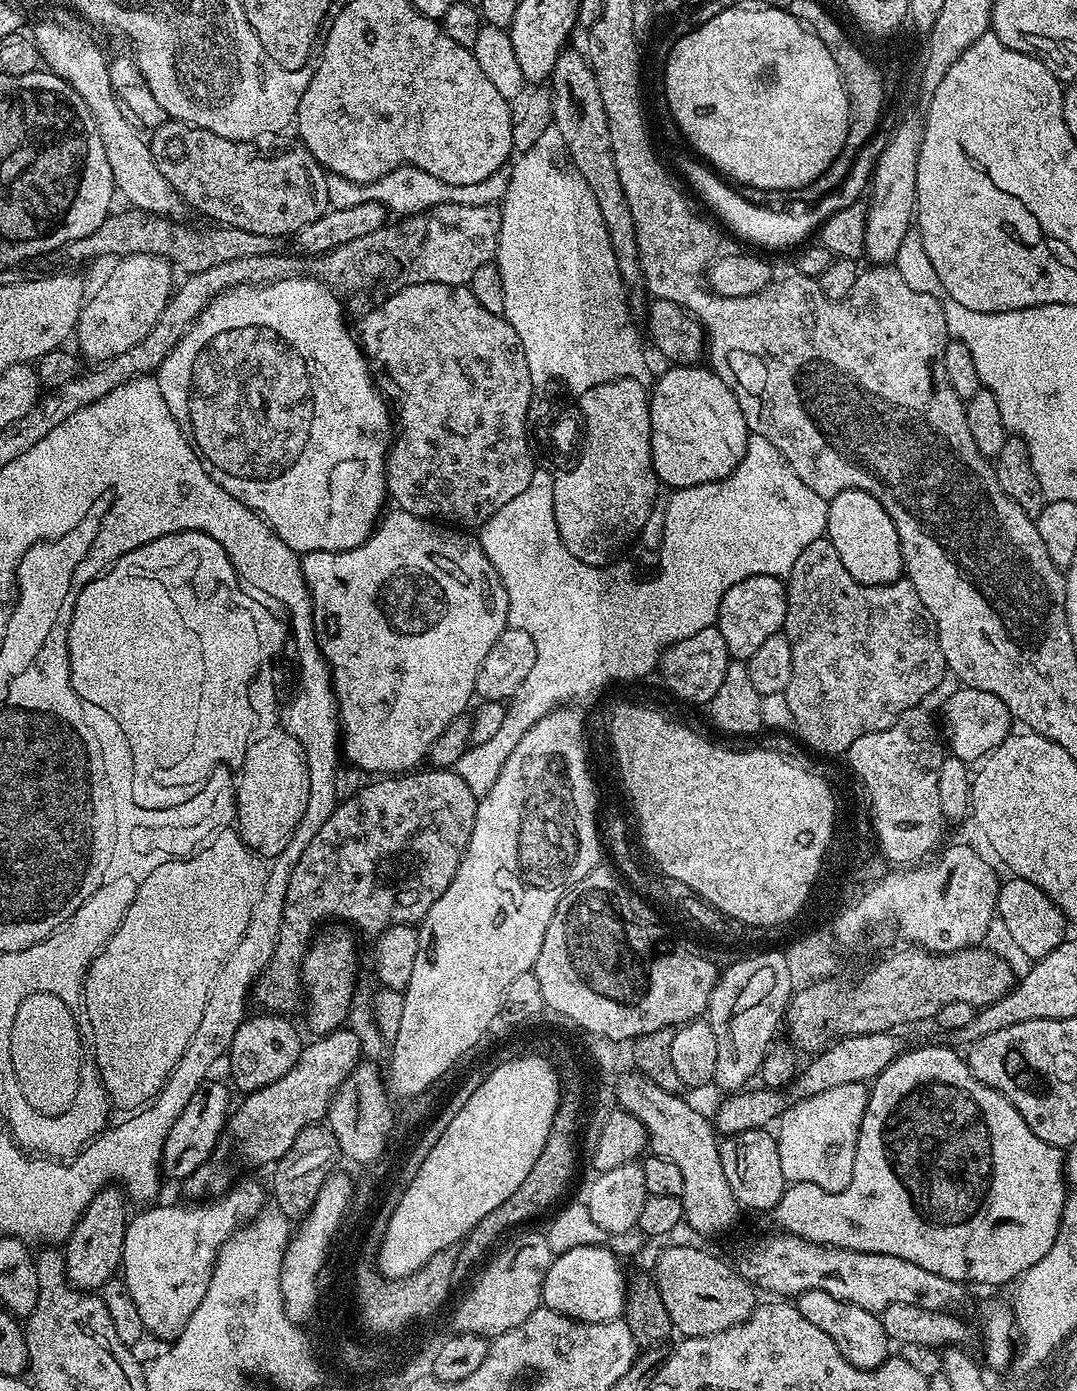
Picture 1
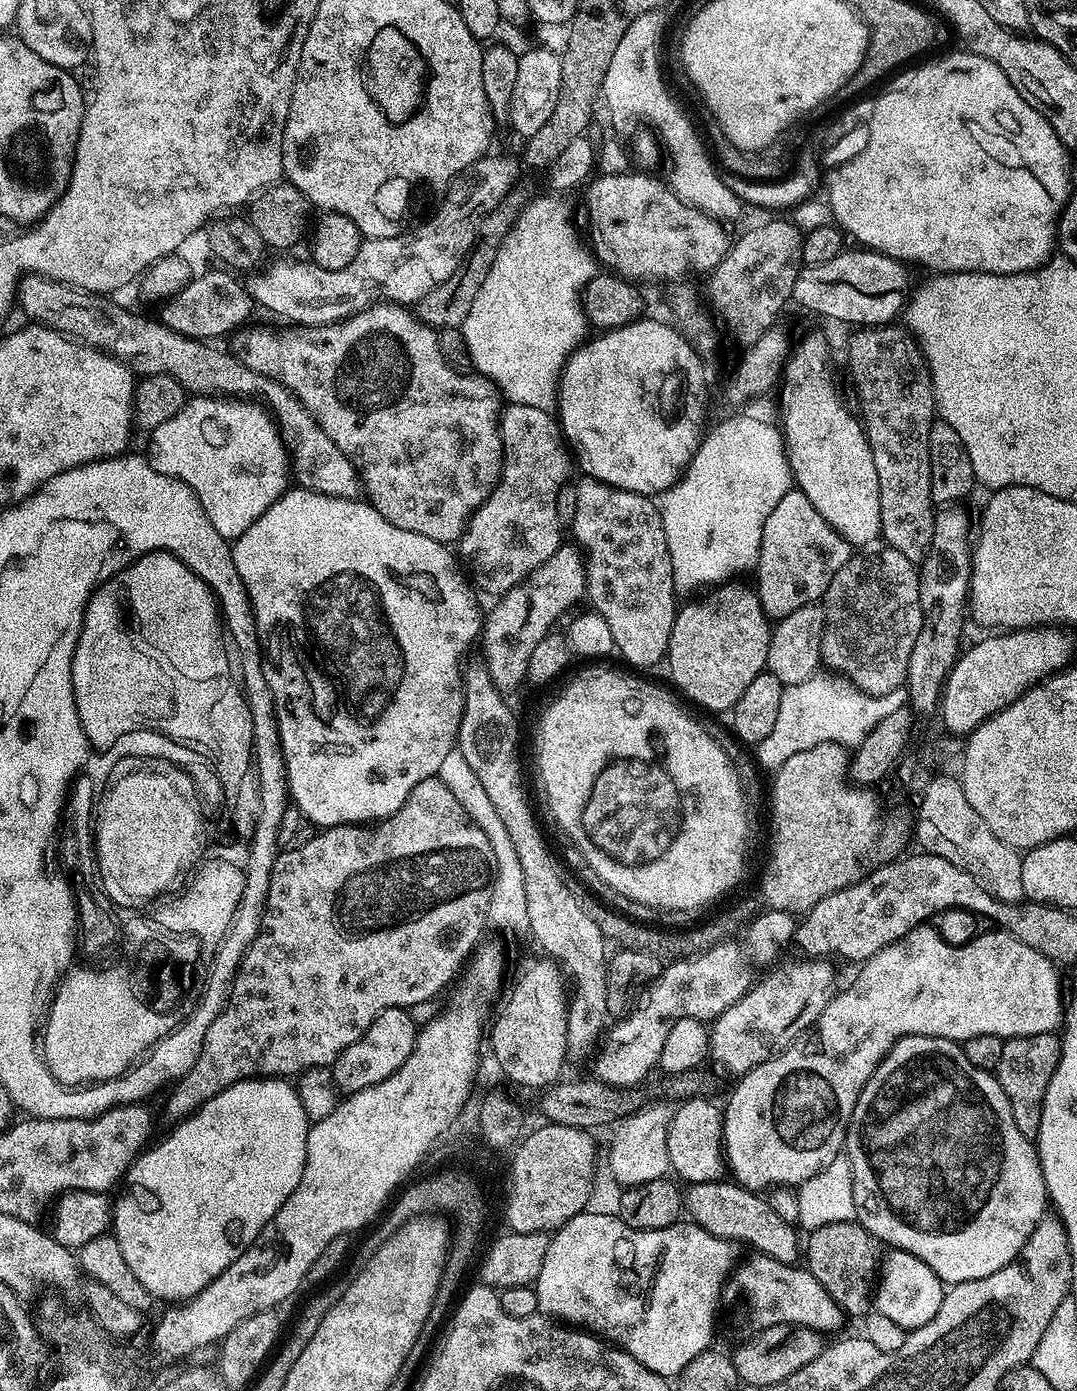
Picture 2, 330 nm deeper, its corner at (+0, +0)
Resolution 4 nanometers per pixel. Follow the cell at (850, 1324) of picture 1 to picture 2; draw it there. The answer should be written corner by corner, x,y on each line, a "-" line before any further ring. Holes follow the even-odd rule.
763,1254
753,1257
731,1273
722,1293
723,1311
728,1311
728,1320
734,1327
741,1328
744,1334
755,1334
770,1326
797,1324
827,1334
843,1326
846,1313
807,1267
783,1264

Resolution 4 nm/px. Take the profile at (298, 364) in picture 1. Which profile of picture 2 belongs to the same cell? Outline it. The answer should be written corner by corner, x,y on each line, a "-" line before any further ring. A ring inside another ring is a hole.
197,395
195,398
185,402
181,409
178,410
178,414
174,414
172,418
162,422
157,428
151,429
150,436
152,436
152,441
149,442
148,449
146,449
150,466
154,466
154,470
158,470
158,474
166,474
170,478
178,478
182,482
186,482
186,486
190,486
190,490
194,490
198,502
202,502
202,510
206,510
206,518
210,518
210,522
214,525
214,530
218,530
218,534
222,534
222,538
226,541
235,542
239,536
246,534
246,530
250,530
250,526
254,526
254,522
258,522
258,518
262,518
262,514
266,514
266,510
271,504
278,497
284,495
290,487
290,452
286,447
286,441
277,421
274,419
273,413
263,403
253,402
248,398
221,398
219,395

